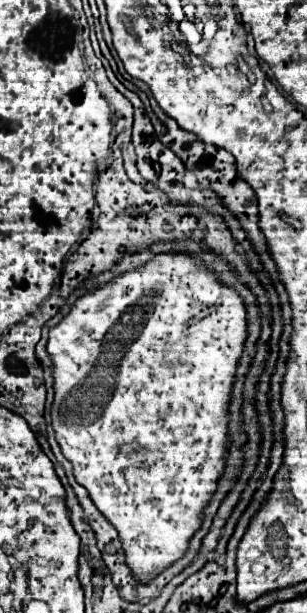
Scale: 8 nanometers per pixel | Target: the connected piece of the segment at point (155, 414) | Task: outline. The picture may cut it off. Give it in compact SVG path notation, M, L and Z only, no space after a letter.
M157 255L145 267L129 271L111 283L103 285L99 291L83 295L69 311L69 315L51 329L47 351L53 357L53 377L55 377L55 401L51 409L53 427L57 443L61 445L63 455L73 465L75 479L87 487L89 497L97 505L97 509L113 523L119 531L119 539L123 543L127 565L131 567L133 575L141 581L153 579L153 575L161 573L169 563L177 561L181 553L185 553L191 535L201 525L201 513L211 499L211 493L217 487L217 479L225 467L225 449L227 449L227 405L229 393L235 377L235 367L243 351L243 341L247 335L245 323L245 307L243 299L233 291L223 287L199 261L187 255Z

